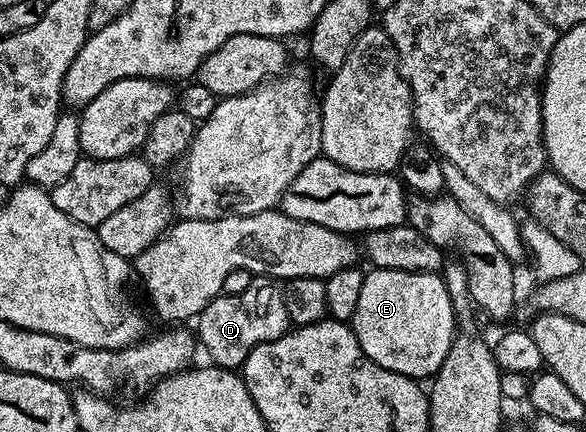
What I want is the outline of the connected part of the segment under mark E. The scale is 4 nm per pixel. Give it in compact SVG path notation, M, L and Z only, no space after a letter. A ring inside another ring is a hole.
M372 268L363 278L361 295L349 328L370 364L412 379L434 378L457 336L455 308L442 278L427 273Z

